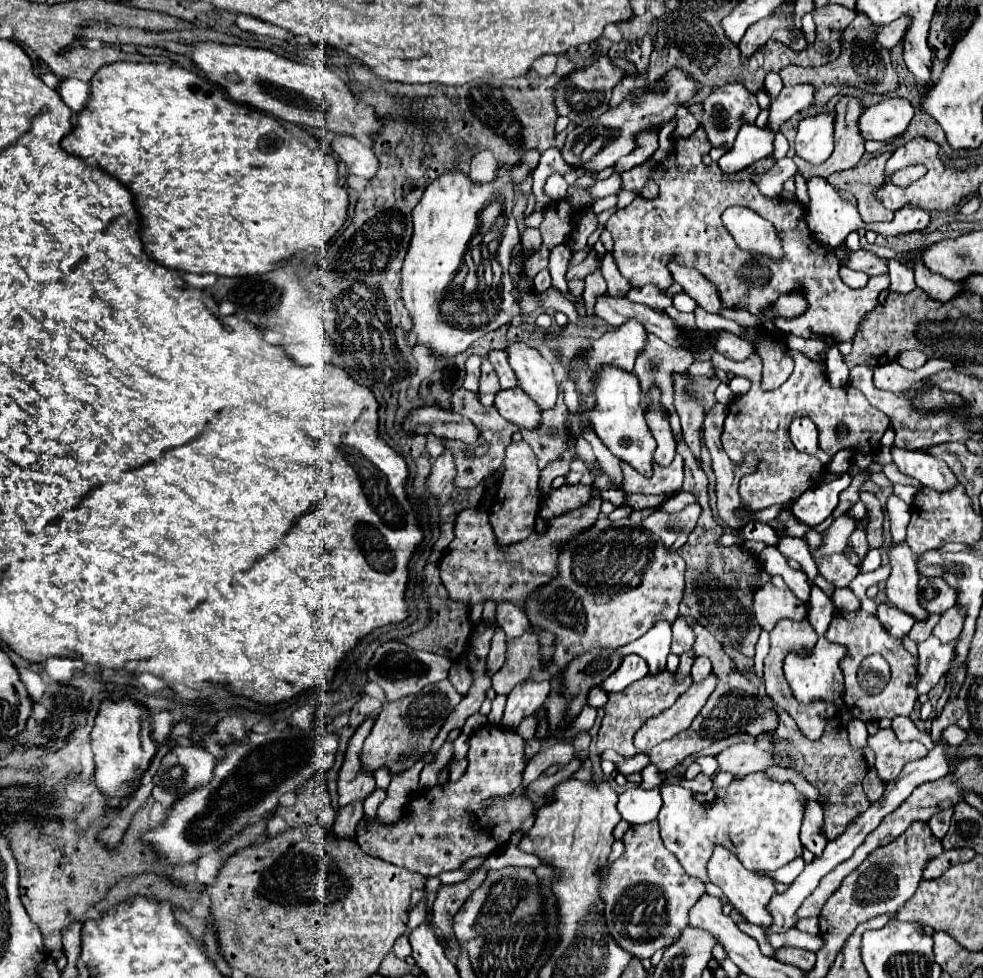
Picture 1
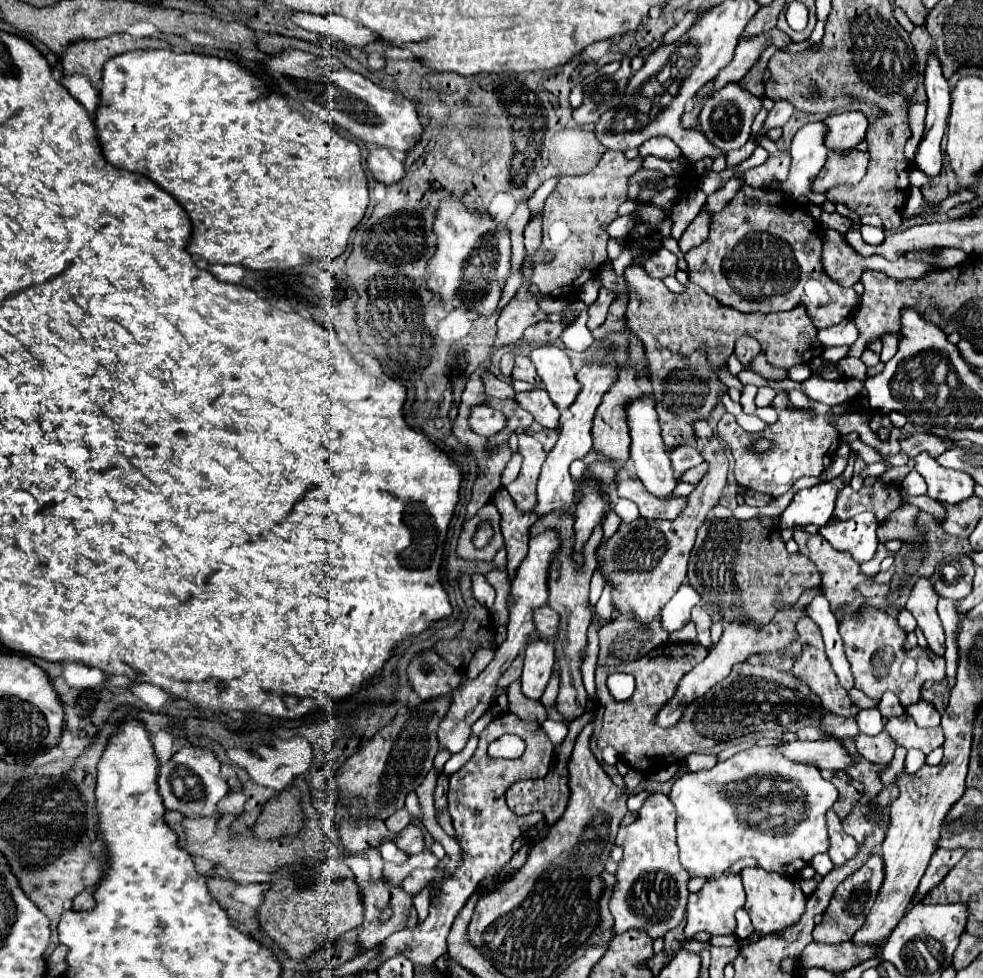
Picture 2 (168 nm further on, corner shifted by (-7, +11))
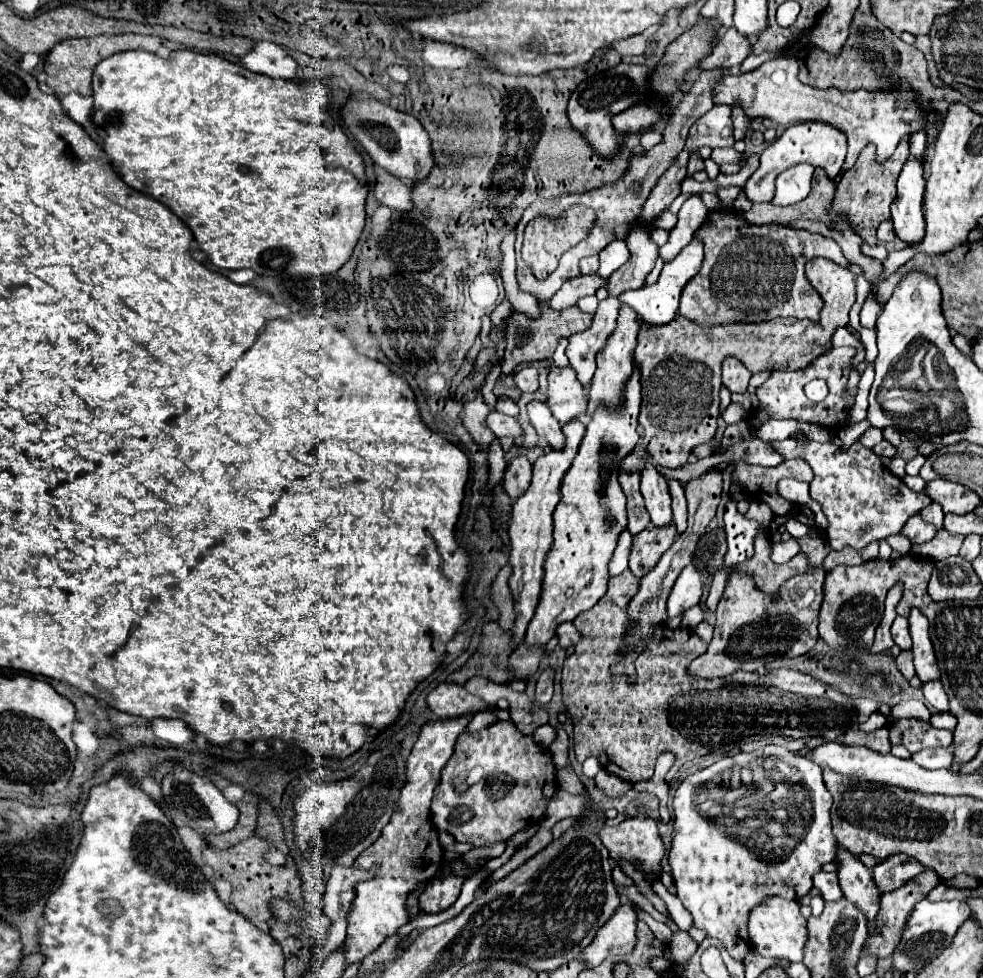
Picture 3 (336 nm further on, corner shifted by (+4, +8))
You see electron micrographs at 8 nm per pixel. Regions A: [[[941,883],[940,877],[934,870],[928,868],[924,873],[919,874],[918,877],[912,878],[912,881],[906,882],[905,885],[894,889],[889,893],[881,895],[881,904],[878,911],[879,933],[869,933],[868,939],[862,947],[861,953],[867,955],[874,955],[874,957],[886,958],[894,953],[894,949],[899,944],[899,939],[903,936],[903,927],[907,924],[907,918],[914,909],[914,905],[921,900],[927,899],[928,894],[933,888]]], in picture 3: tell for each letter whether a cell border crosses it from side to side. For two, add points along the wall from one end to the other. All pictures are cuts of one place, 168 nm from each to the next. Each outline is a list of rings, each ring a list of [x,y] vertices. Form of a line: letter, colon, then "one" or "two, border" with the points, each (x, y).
A: one

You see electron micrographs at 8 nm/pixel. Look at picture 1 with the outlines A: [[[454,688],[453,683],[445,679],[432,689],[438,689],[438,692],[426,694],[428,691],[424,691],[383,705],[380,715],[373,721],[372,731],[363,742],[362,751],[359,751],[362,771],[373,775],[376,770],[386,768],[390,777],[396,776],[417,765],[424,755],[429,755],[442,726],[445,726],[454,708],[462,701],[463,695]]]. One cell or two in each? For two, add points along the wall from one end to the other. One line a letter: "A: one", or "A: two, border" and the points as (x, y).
A: one

